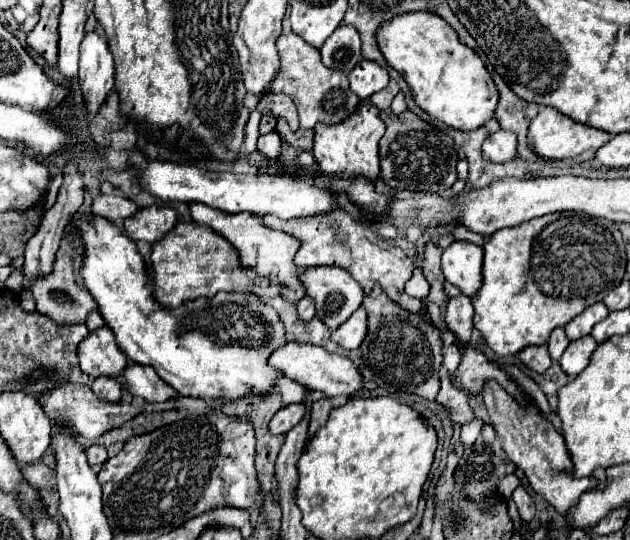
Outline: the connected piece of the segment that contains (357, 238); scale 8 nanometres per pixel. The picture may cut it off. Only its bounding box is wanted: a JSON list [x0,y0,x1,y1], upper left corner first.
[262,209,424,315]

